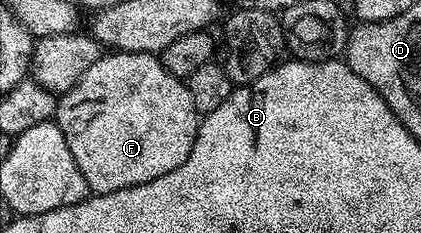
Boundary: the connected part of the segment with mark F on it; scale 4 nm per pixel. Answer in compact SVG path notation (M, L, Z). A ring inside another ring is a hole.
M109 51L71 91L60 94L55 105L55 120L59 131L63 131L63 139L67 139L67 147L71 147L83 179L87 179L90 194L100 195L151 183L151 179L167 175L167 171L175 171L175 167L191 155L191 147L195 147L199 114L192 105L188 84L167 72L154 54Z

